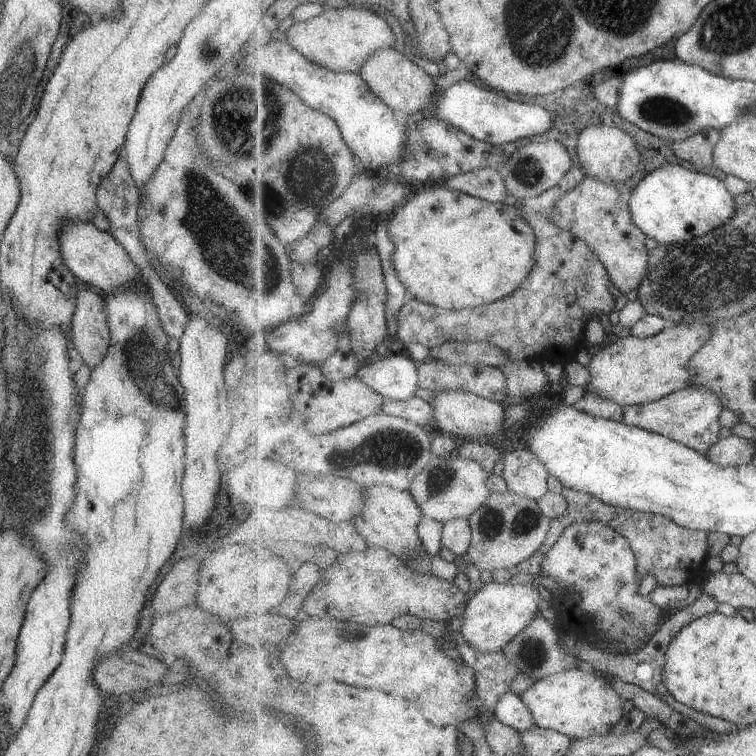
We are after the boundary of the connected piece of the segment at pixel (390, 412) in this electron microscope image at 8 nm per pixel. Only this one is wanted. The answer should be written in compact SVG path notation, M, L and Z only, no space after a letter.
M418 397L405 401L388 400L381 410L387 416L403 418L425 428L429 428L435 418L431 403Z

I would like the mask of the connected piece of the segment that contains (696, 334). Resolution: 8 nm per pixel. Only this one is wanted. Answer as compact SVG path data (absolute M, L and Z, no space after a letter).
M703 320L669 325L652 338L641 339L632 335L628 338L613 337L591 358L586 367L591 376L584 387L585 392L595 392L621 406L635 406L649 404L691 387L691 374L687 370L687 364L709 342L709 338L711 326Z

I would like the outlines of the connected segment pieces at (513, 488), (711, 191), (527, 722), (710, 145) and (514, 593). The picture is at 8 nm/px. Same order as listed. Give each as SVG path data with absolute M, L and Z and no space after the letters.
M508 450L505 453L502 478L507 482L511 493L539 501L550 492L547 466L528 450Z
M669 164L647 174L630 193L633 222L658 245L681 244L713 232L737 214L735 197L723 180L695 170Z
M513 691L505 693L497 703L494 718L503 724L512 726L520 733L537 726L532 710L524 703L520 695Z
M703 128L699 134L686 140L672 142L671 150L677 158L700 167L714 166L713 150L721 140L721 131L717 128Z
M493 581L483 585L482 589L470 599L464 612L461 632L471 646L477 647L480 651L503 650L511 639L515 639L536 620L540 614L539 602L541 602L539 590L529 583L515 585Z

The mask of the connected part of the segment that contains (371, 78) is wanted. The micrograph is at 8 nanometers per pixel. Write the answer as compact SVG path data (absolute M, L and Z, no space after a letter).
M379 48L361 68L360 75L367 85L381 98L391 109L402 110L407 115L419 113L427 104L434 102L439 93L433 76L429 76L419 64L409 60L403 52L397 52L393 48Z

